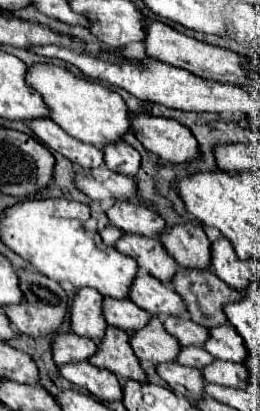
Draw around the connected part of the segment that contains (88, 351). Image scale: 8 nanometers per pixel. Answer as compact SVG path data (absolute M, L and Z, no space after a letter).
M58 333L52 339L52 355L56 365L72 363L72 361L86 361L96 353L96 343L92 339L68 333Z

